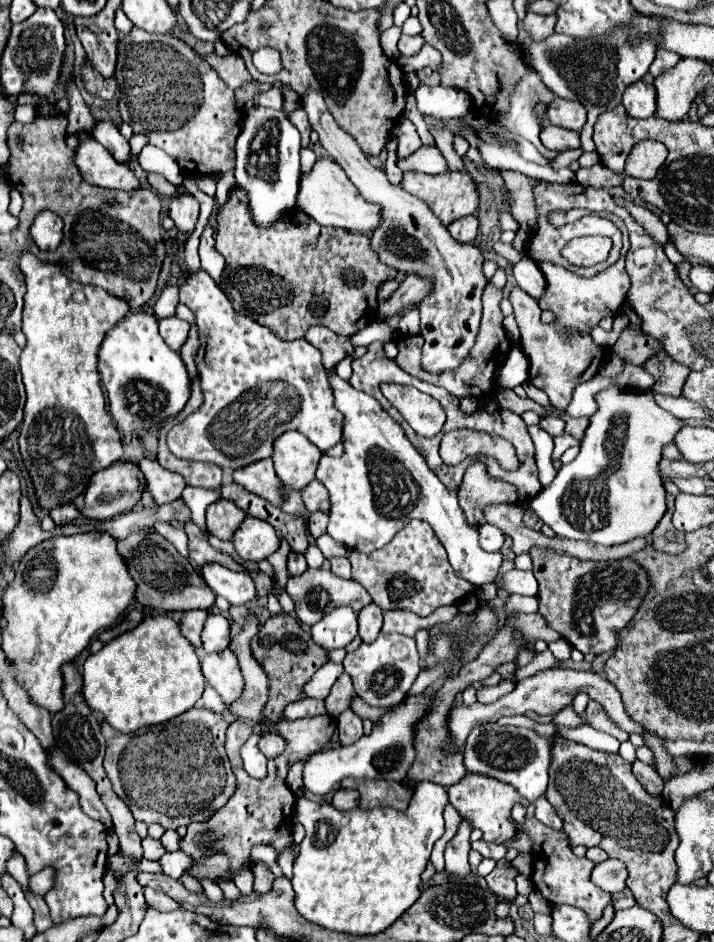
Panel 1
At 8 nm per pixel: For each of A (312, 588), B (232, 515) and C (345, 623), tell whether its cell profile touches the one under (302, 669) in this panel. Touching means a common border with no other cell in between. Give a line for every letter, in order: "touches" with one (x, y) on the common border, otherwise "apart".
A: touches (296, 618)
B: apart
C: touches (315, 642)

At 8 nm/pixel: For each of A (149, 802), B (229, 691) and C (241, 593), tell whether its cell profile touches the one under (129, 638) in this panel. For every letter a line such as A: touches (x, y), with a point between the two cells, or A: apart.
A: touches (146, 726)
B: touches (202, 672)
C: apart

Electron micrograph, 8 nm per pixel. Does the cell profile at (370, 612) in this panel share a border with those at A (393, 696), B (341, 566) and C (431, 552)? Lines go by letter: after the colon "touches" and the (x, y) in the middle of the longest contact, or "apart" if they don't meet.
A: touches (373, 641)
B: apart
C: touches (377, 606)

